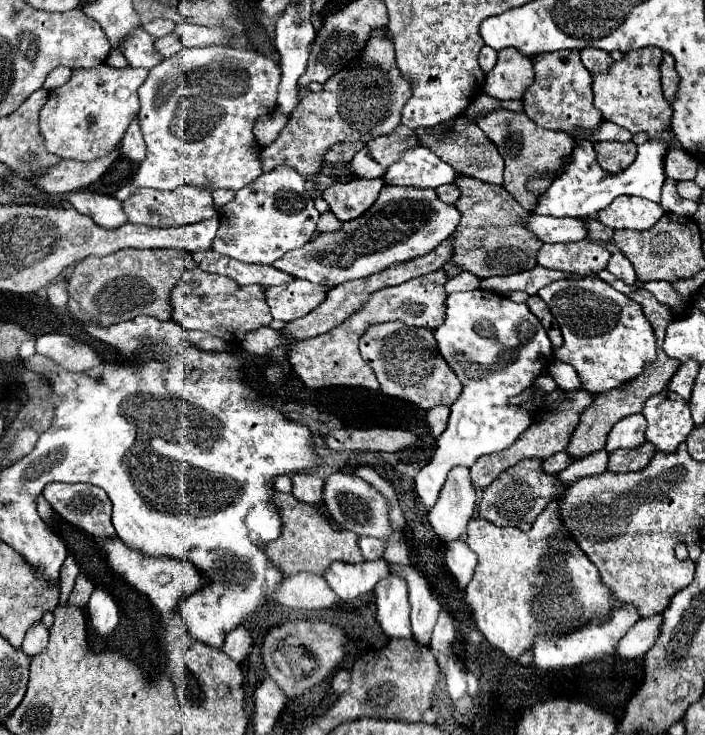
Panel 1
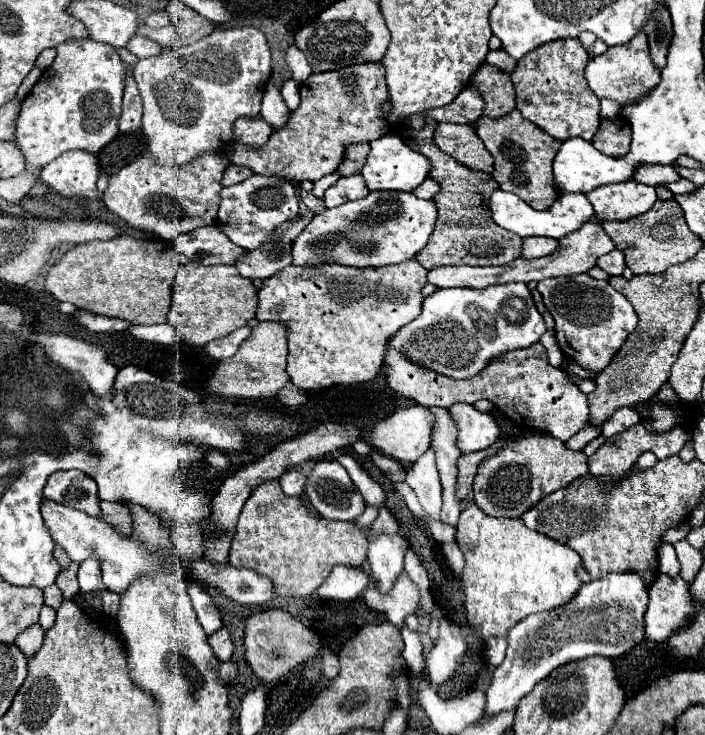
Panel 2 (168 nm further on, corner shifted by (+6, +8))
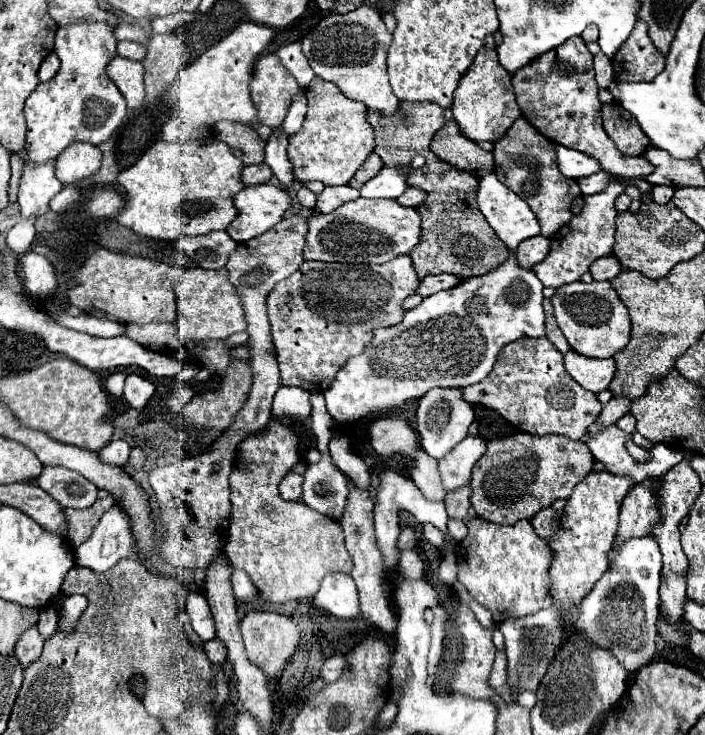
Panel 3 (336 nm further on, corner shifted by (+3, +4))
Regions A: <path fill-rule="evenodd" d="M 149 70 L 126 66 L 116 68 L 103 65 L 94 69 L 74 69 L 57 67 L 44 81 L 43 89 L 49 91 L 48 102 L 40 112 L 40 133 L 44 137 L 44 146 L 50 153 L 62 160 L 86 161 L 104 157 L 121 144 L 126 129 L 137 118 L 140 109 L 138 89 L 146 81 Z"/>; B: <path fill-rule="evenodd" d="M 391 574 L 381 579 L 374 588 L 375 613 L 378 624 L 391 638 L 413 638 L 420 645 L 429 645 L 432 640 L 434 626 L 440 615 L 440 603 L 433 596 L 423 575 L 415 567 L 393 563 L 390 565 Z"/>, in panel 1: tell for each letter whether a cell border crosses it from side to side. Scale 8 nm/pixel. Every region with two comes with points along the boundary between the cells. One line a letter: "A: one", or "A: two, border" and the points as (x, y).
A: two, border (72, 70), (67, 82), (49, 92)
B: two, border (392, 573), (399, 576), (406, 585), (406, 596), (410, 607), (410, 630), (413, 637)

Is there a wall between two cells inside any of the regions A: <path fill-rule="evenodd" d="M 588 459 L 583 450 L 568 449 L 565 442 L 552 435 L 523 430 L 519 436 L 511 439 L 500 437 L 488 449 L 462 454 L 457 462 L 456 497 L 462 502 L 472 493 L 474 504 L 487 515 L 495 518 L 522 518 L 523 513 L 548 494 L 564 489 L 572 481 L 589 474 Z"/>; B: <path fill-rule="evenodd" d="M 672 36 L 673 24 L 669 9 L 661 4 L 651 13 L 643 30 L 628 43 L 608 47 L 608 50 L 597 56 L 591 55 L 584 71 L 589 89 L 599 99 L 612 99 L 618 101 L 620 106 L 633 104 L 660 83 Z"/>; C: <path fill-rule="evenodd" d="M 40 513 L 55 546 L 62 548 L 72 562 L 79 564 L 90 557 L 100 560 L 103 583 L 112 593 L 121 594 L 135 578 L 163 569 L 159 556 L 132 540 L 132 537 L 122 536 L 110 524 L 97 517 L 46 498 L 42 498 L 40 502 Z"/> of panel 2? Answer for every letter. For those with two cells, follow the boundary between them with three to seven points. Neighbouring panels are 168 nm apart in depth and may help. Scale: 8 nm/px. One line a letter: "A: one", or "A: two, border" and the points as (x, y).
A: two, border (508, 439), (497, 451), (480, 462), (473, 477), (472, 492)
B: two, border (643, 30), (650, 58), (653, 64), (660, 70)
C: one

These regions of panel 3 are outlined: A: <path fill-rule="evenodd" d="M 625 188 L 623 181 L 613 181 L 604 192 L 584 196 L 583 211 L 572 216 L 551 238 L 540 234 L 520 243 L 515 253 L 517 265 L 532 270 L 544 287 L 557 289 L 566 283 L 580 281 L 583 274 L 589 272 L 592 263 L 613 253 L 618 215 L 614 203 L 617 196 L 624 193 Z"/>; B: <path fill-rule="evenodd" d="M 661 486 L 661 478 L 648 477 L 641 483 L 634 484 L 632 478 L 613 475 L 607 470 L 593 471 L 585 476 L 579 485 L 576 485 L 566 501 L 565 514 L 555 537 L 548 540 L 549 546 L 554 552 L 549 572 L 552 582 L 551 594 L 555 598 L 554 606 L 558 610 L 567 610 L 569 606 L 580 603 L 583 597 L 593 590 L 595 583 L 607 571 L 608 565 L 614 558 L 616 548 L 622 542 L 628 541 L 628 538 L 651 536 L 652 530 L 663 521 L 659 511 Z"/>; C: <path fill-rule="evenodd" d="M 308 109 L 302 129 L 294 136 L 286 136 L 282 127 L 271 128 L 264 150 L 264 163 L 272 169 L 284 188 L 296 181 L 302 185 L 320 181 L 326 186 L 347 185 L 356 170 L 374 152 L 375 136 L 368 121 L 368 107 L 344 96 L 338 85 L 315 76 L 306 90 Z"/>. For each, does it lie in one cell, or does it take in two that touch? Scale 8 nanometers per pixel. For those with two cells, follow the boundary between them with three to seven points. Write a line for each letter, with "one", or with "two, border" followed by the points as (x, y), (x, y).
A: two, border (550, 238), (548, 252), (532, 269)
B: two, border (634, 484), (622, 499), (619, 507), (617, 529), (607, 554), (609, 562)
C: two, border (288, 136), (286, 156), (290, 162), (293, 177), (296, 180)

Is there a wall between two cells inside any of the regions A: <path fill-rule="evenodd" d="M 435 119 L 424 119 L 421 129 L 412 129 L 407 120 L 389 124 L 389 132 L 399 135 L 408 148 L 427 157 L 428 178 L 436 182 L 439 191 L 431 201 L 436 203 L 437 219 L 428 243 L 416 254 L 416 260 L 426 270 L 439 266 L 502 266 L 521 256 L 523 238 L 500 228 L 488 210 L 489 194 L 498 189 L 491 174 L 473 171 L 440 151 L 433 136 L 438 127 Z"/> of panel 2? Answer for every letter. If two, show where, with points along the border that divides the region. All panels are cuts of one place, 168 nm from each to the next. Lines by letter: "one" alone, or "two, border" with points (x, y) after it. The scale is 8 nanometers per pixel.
A: one

